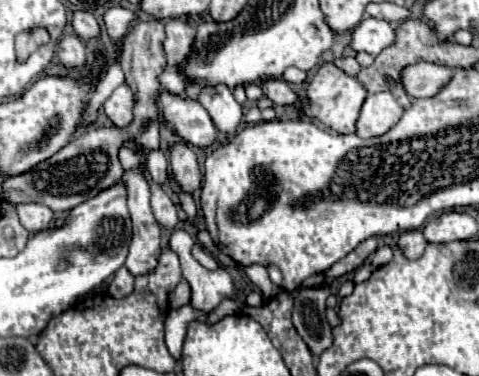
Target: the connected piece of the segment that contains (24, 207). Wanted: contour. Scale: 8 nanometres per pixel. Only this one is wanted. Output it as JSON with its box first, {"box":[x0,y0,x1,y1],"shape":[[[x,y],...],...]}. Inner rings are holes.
{"box":[17,204,53,234],"shape":[[[19,204],[17,214],[21,224],[33,234],[39,230],[47,230],[53,220],[53,210],[43,204]]]}

